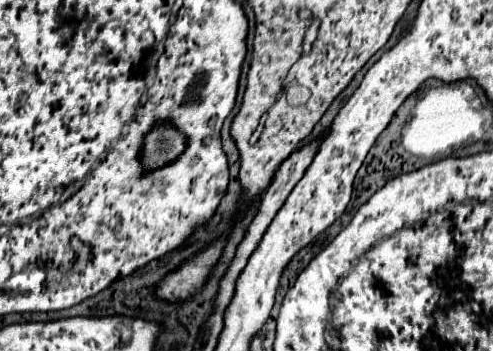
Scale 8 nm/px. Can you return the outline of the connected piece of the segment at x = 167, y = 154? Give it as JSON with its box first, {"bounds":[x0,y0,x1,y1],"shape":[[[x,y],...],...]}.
{"bounds":[140,120,188,170],"shape":[[[162,120],[152,126],[152,130],[144,136],[140,148],[140,162],[146,170],[160,170],[176,162],[188,146],[186,136],[170,122]]]}

